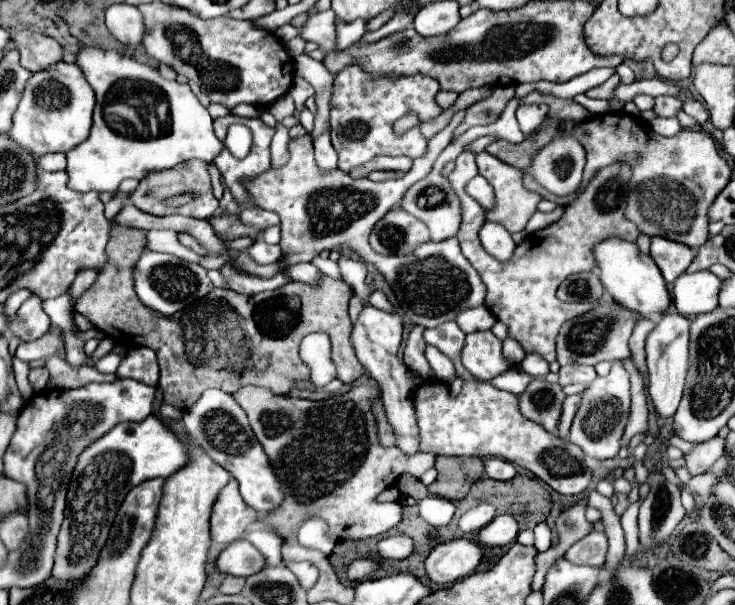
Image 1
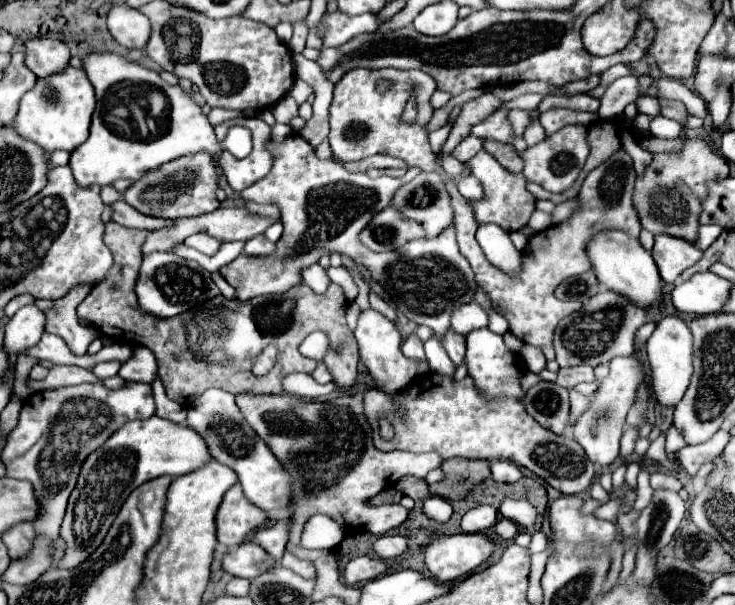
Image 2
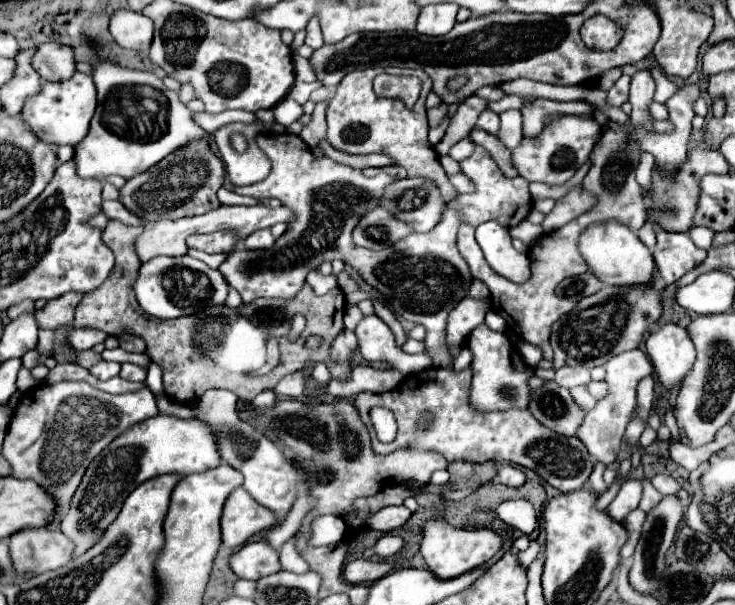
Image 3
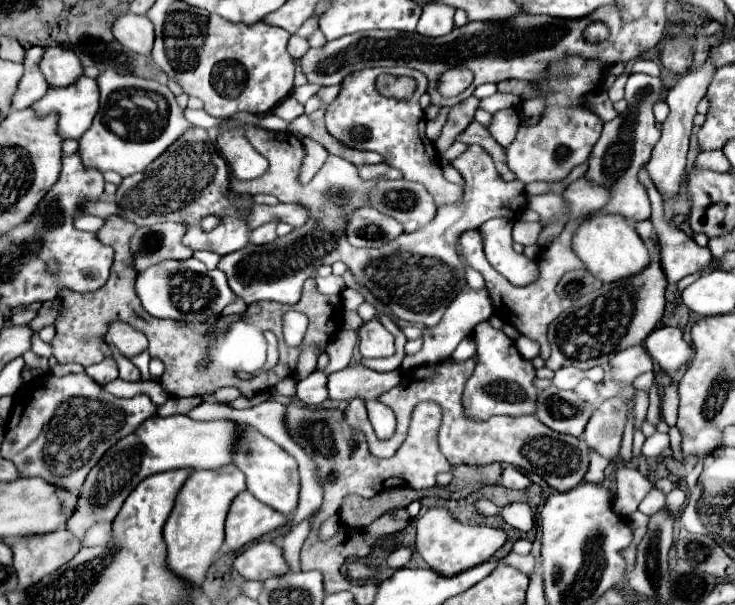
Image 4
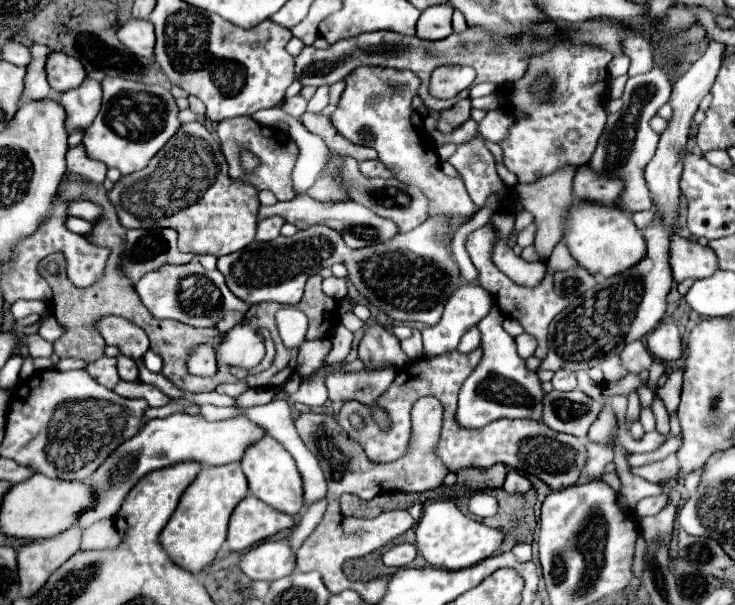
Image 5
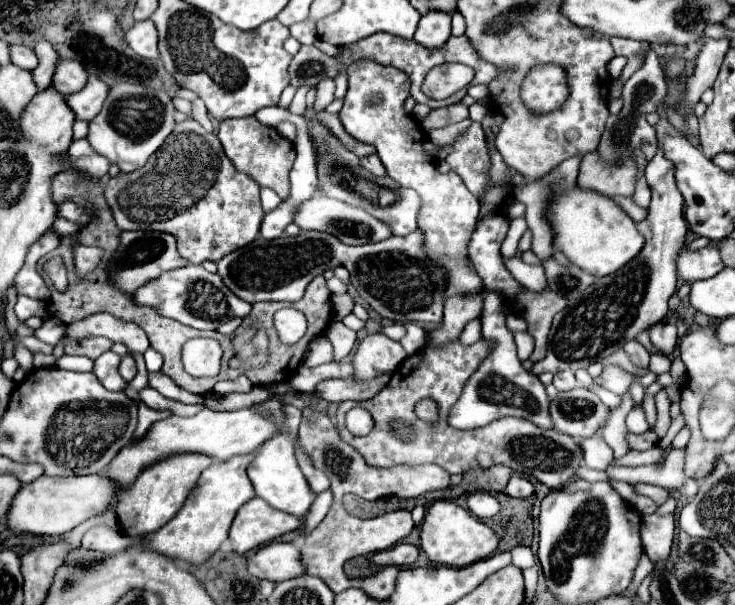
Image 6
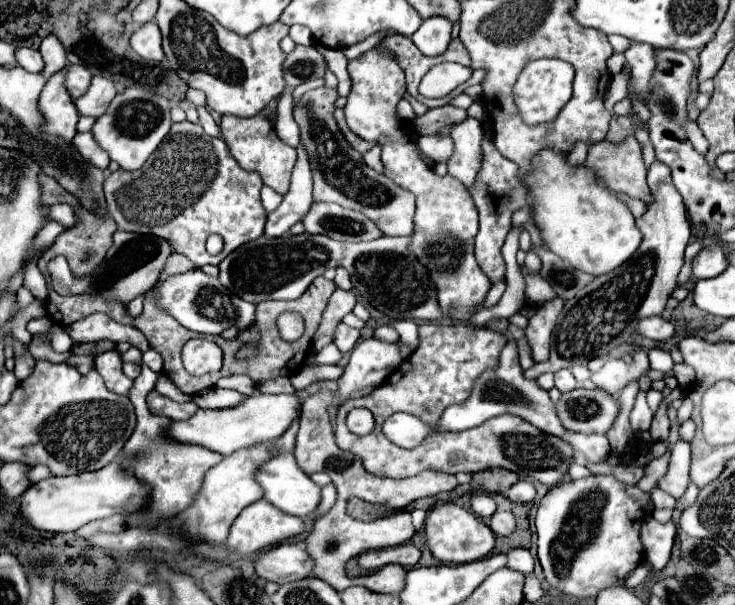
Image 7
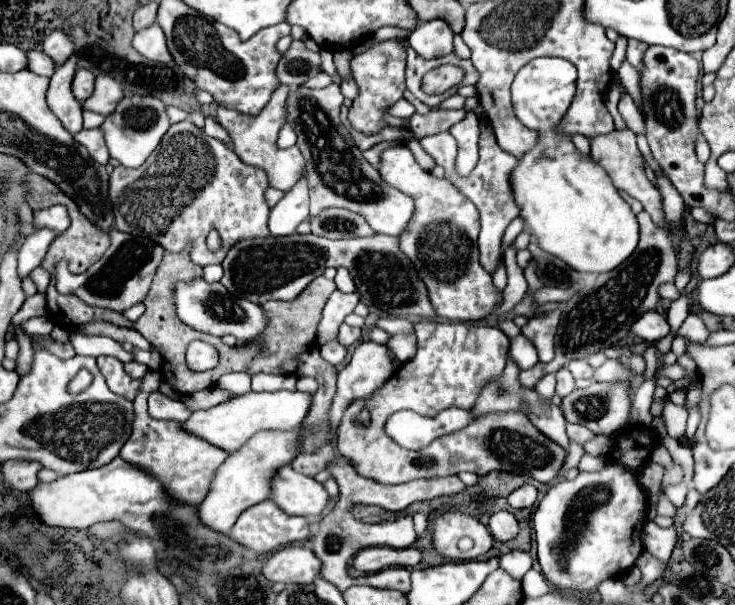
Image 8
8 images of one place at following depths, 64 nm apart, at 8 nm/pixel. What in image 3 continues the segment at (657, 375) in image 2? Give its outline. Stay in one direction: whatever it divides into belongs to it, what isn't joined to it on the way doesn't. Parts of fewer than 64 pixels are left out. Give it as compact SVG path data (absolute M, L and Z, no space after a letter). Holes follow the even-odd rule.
M666 322L648 336L646 350L660 386L668 392L678 392L696 356L688 330L674 322Z

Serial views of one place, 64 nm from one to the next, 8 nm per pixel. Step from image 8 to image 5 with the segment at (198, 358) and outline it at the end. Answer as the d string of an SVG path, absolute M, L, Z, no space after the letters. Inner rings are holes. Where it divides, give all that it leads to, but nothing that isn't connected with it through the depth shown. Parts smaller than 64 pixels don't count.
M204 344L204 346L198 346L192 350L192 356L188 360L188 370L192 374L198 374L198 376L210 376L216 372L216 354L214 354L214 348Z

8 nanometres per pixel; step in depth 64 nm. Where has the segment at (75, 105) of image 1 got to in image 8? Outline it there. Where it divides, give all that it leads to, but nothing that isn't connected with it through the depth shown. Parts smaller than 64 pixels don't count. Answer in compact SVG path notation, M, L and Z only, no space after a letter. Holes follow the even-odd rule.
M96 76L94 92L88 100L82 102L82 110L98 112L108 116L122 98L122 84L116 82L112 76Z

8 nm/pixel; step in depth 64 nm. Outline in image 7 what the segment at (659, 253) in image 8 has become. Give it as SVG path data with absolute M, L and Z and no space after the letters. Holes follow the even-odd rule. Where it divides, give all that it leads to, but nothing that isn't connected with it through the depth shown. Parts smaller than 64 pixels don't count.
M654 160L648 168L648 186L654 202L648 204L646 214L636 220L636 226L642 232L640 248L620 268L610 274L596 276L572 300L566 300L552 332L550 358L526 370L526 378L536 380L544 372L558 372L562 368L572 368L572 364L586 366L592 358L608 358L614 348L630 342L640 320L662 316L684 264L684 248L690 240L690 222L686 218L682 196L672 184L666 164Z

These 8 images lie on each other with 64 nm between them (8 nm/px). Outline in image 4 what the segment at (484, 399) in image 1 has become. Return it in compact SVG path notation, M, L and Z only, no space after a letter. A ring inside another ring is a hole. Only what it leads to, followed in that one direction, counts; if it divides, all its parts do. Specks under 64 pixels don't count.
M452 358L432 364L432 366L422 366L410 372L402 374L402 382L384 392L378 400L386 406L390 406L398 418L398 428L396 434L390 440L378 440L368 414L366 414L366 402L362 398L354 398L348 408L346 408L346 418L348 424L352 424L352 428L358 428L366 434L370 452L378 458L390 458L406 440L408 434L408 426L410 426L410 418L412 412L416 408L416 404L420 402L436 402L442 408L442 424L438 430L438 446L440 452L448 458L448 462L454 464L472 464L472 466L484 466L484 464L492 464L492 462L500 462L500 464L512 464L516 468L522 468L526 472L536 472L540 474L554 490L564 492L564 490L572 490L578 484L584 482L584 476L588 472L590 466L590 456L588 456L588 446L582 438L576 436L566 436L566 434L558 434L554 430L550 430L548 426L544 426L536 416L492 416L486 422L476 422L476 420L468 420L468 416L464 416L464 408L462 408L462 394L466 388L468 378L472 376L474 370L474 358L458 364Z

